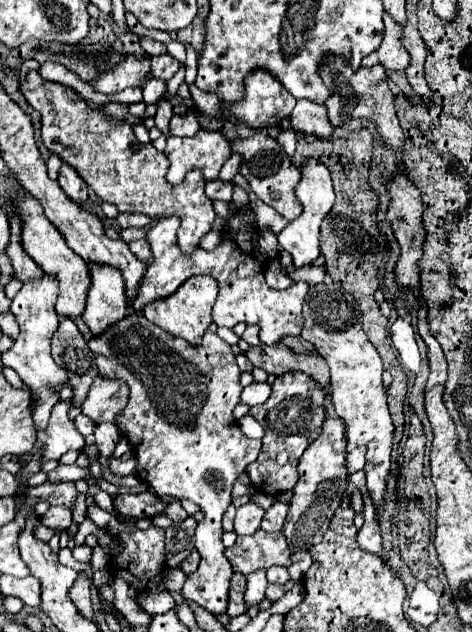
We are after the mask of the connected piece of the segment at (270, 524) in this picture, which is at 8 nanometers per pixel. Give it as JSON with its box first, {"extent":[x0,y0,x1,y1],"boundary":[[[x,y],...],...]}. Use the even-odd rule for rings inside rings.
{"extent":[261,503,289,531],"boundary":[[[273,503],[261,521],[261,529],[263,531],[281,531],[285,517],[287,517],[287,509],[289,509],[287,503]]]}

